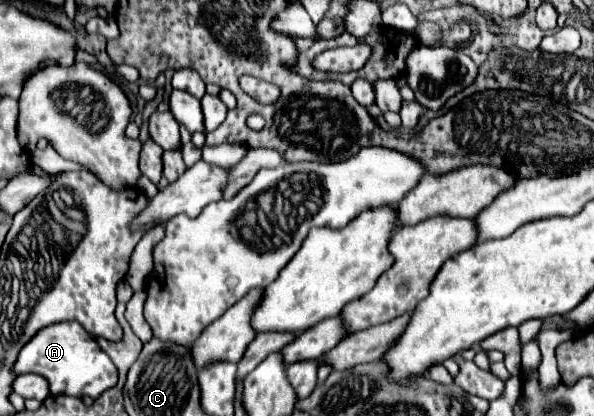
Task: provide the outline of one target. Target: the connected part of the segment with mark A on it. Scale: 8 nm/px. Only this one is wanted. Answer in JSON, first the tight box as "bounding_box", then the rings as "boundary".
{"bounding_box":[17,322,117,398],"boundary":[[[59,322],[39,330],[19,352],[17,374],[35,372],[47,378],[51,394],[67,394],[67,396],[91,396],[97,398],[105,390],[117,384],[117,368],[111,358],[97,346],[93,336],[85,332],[85,328],[77,322]]]}

